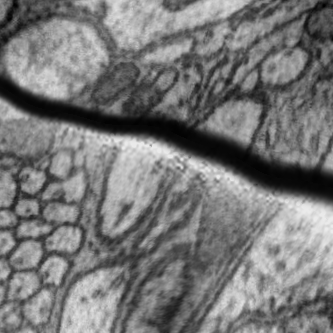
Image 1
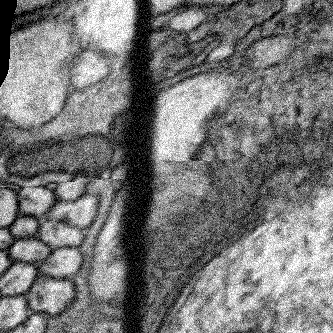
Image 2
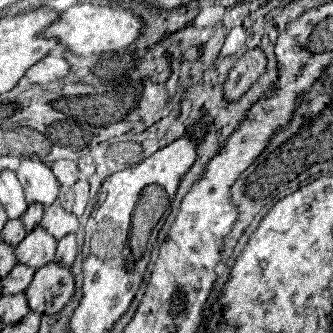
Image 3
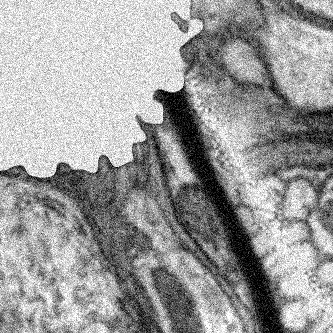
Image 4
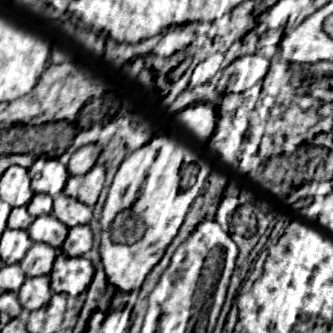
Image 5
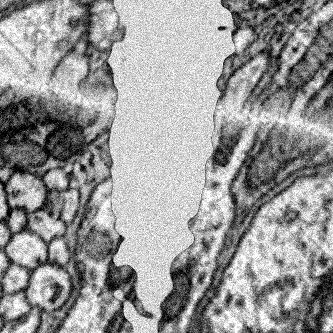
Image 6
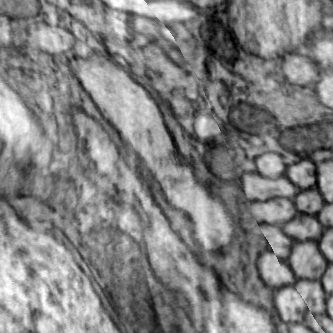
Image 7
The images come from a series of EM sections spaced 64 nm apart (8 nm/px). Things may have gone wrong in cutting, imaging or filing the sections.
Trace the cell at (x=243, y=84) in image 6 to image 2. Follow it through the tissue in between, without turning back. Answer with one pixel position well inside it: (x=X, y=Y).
(x=269, y=51)

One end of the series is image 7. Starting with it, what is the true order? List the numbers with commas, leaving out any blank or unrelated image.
7, 1, 2, 5, 4, 3, 6

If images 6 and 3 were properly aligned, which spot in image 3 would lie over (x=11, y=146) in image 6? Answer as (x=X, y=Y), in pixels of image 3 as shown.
(x=12, y=133)

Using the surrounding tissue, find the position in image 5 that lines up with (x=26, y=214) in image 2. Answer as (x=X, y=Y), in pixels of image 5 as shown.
(x=40, y=191)

